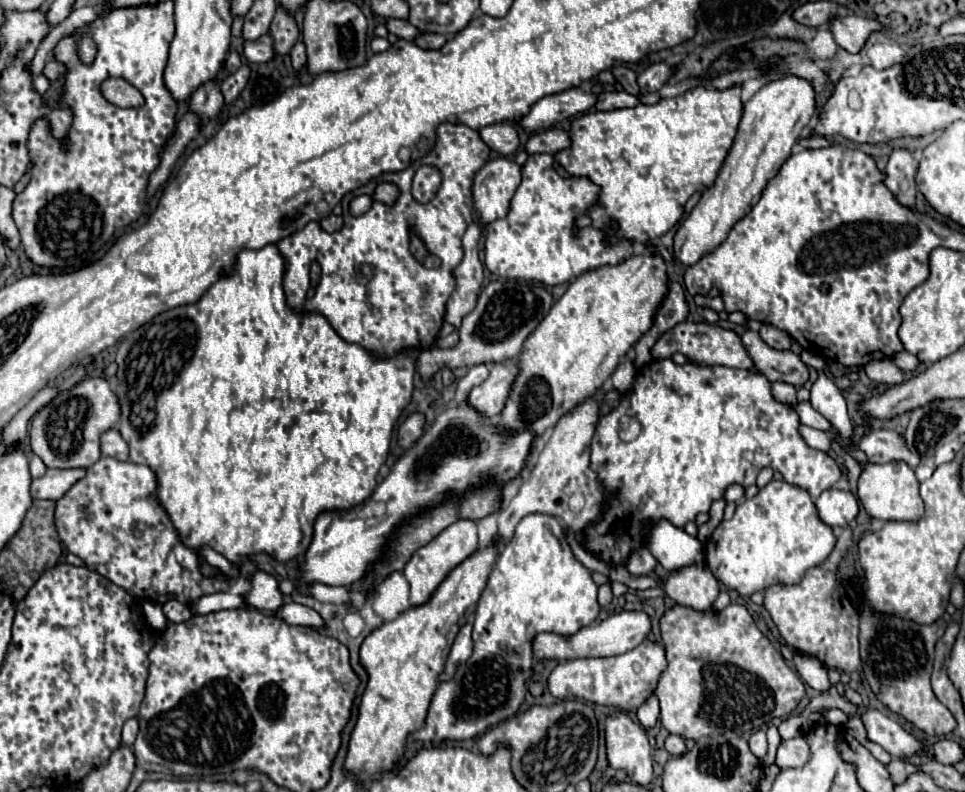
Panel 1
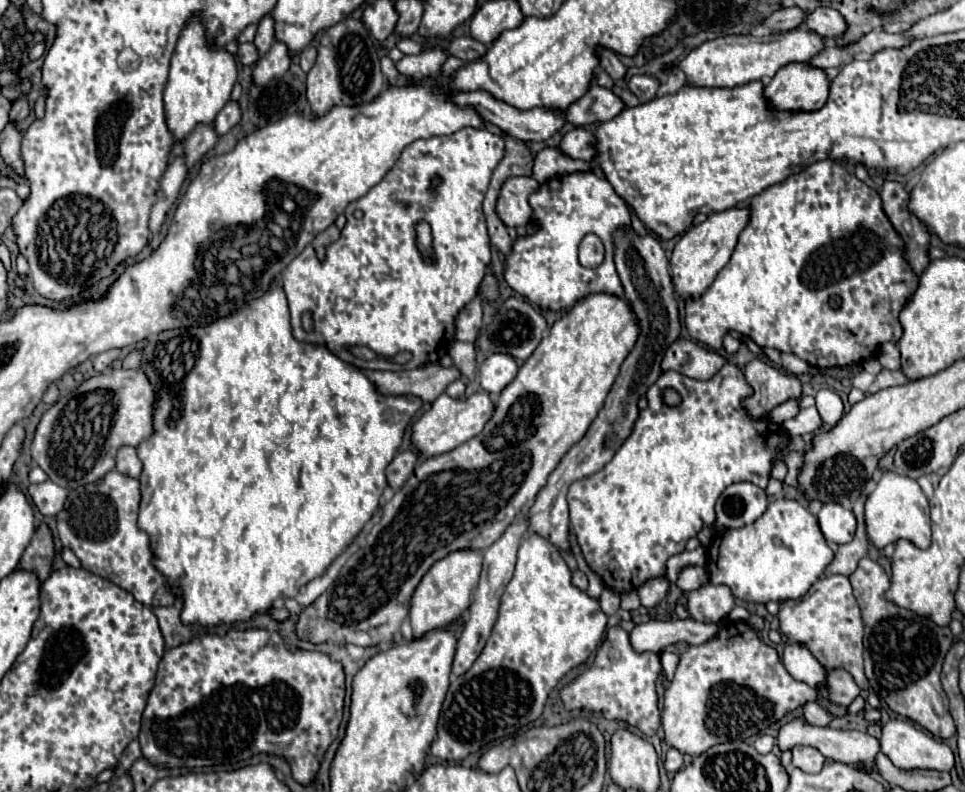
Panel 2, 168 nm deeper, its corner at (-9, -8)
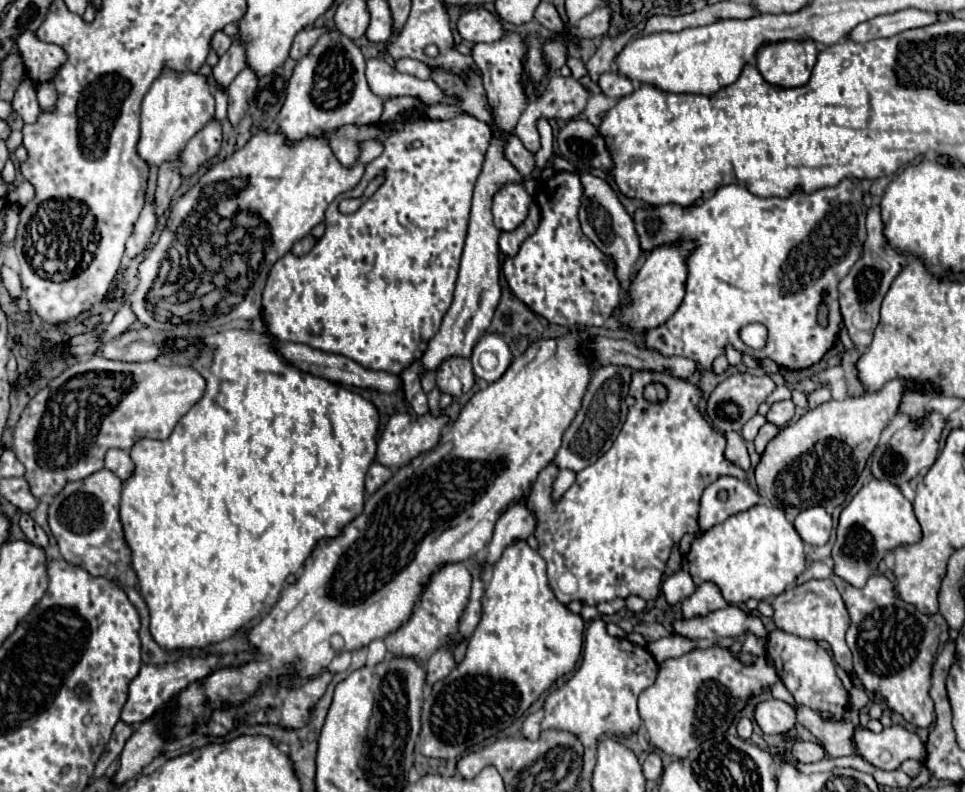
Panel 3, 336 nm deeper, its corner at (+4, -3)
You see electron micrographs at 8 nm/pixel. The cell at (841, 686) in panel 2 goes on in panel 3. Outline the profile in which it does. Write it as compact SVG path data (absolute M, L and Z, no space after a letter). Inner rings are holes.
M776 628L768 634L766 658L768 658L770 666L774 666L782 684L786 686L786 690L794 696L794 700L798 704L812 708L816 714L828 712L832 722L842 720L842 716L848 712L848 708L850 708L848 692L836 674L834 662L830 660L826 650L820 648L814 640L804 640L800 636L794 636L794 634L788 634L788 632ZM768 646L774 646L770 652L770 658L768 658Z

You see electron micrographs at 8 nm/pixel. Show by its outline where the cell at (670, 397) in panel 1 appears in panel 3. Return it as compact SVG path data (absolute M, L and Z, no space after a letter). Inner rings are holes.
M632 372L630 394L636 398L636 402L634 402L634 406L628 408L628 418L626 418L626 422L624 422L620 434L616 436L612 448L610 448L596 464L592 464L592 466L580 470L580 472L576 474L576 482L564 492L564 496L562 496L558 502L552 500L552 482L554 482L559 469L554 462L551 462L540 472L538 480L534 482L534 488L532 488L530 496L528 496L528 500L526 500L528 510L530 510L530 512L534 514L534 518L536 518L534 536L536 536L536 540L538 540L538 554L546 560L546 566L548 566L548 570L546 570L546 574L548 574L548 584L550 584L550 588L552 588L556 600L562 602L562 604L570 604L572 600L578 600L578 602L582 602L582 604L596 606L596 604L602 604L602 602L610 602L610 600L614 600L614 598L628 598L630 594L636 594L636 596L640 596L640 598L644 598L644 600L654 600L654 598L660 594L660 582L662 582L662 574L664 574L664 564L666 564L666 560L668 560L668 556L670 556L672 546L674 546L676 542L680 542L680 538L682 538L684 534L688 534L688 532L690 532L690 534L700 532L700 528L698 528L698 508L700 508L700 498L702 498L702 492L706 490L706 486L710 486L712 482L716 482L720 476L734 476L734 478L738 478L738 480L744 480L744 478L746 478L746 472L744 472L742 468L738 468L738 466L726 462L726 458L724 458L726 438L722 438L720 434L716 434L714 428L712 428L712 426L704 420L704 416L696 410L696 404L698 404L698 400L700 400L700 390L698 390L696 386L692 386L692 384L680 380L680 378L674 378L674 376L670 376L670 374L660 374L660 372ZM652 382L658 382L658 384L662 384L662 386L668 390L668 398L666 398L664 402L648 402L648 400L644 398L644 388L646 388L648 384L652 384ZM564 572L572 572L572 574L576 576L576 580L578 580L578 594L566 596L564 592L558 590L556 582L558 582L558 578L560 578Z

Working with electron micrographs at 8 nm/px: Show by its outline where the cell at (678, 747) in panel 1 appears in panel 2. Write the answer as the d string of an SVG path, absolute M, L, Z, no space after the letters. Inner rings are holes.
M669 749L667 757L665 757L665 769L675 773L675 771L679 771L681 765L683 765L683 753L679 749Z

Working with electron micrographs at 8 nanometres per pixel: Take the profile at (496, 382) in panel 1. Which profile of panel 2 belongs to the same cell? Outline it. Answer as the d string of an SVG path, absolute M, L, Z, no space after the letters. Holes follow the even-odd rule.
M475 393L465 399L453 399L449 395L441 395L437 401L433 401L431 409L423 413L423 417L413 425L413 443L423 457L435 457L441 453L447 453L469 439L477 437L487 421L495 413L495 401L491 399L489 393Z

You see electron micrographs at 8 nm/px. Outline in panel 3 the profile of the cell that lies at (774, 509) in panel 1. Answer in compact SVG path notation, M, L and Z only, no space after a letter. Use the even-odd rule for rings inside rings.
M752 506L746 512L730 516L726 522L702 532L686 554L688 572L694 584L714 582L724 600L732 604L744 604L750 598L766 600L778 596L786 586L794 584L796 576L804 572L804 542L794 526L786 520L780 508Z

